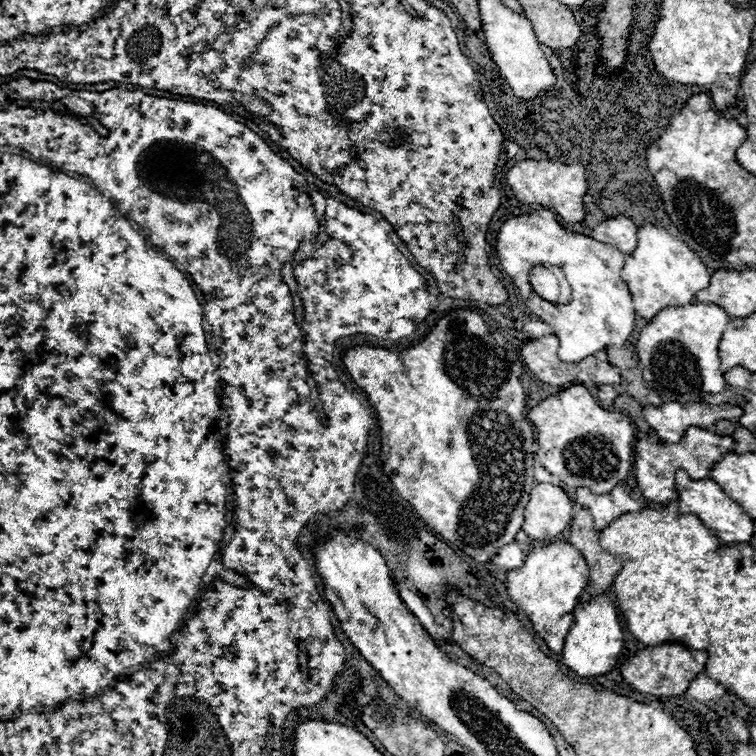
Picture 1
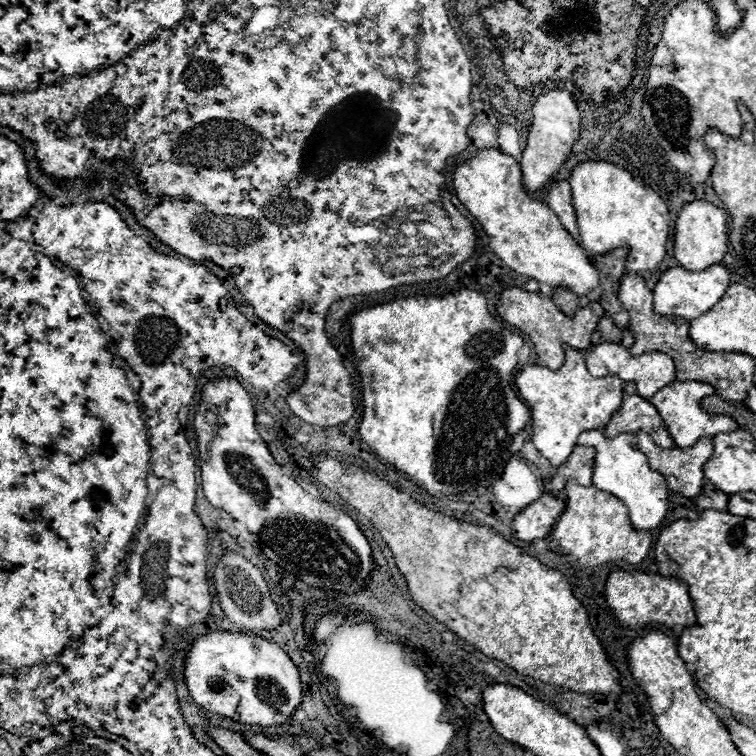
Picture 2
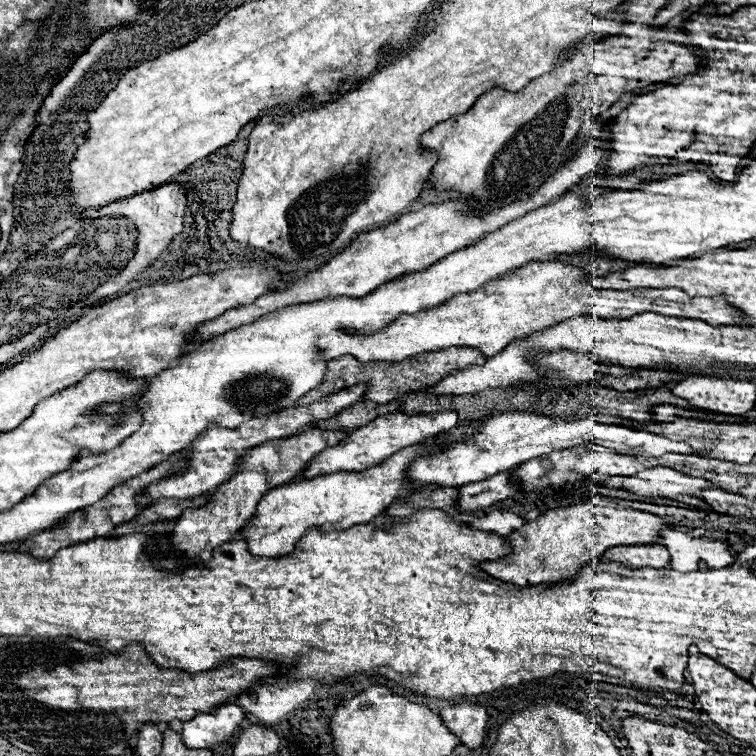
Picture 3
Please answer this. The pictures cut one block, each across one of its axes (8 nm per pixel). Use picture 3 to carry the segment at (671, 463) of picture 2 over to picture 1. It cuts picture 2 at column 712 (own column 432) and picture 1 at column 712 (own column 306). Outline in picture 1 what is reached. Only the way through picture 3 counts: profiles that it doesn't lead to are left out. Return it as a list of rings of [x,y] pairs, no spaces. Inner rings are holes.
[[[680,468],[676,470],[676,492],[678,492],[678,510],[682,514],[698,516],[722,540],[722,544],[732,544],[732,542],[748,544],[748,540],[752,540],[754,520],[750,518],[748,512],[744,512],[744,508],[738,502],[732,502],[732,498],[728,498],[728,494],[724,494],[714,480],[710,478],[692,480],[688,472]]]

